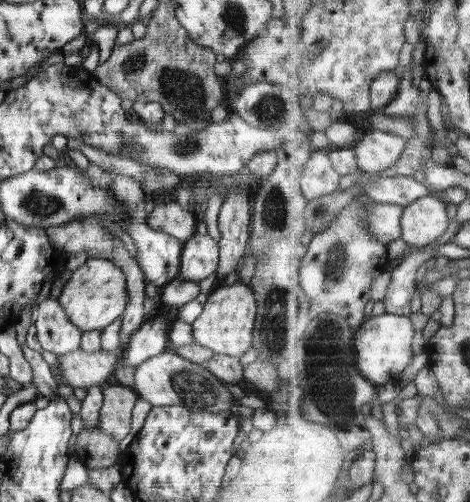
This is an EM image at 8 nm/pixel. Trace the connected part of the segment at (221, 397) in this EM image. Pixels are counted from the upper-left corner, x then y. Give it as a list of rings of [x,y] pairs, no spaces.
[[[167,349],[136,366],[132,389],[136,391],[138,398],[143,398],[152,406],[165,407],[177,404],[184,408],[190,408],[190,406],[200,408],[203,398],[207,402],[208,412],[220,413],[230,411],[232,400],[237,399],[226,385],[228,384],[210,373],[206,366],[186,360]]]

